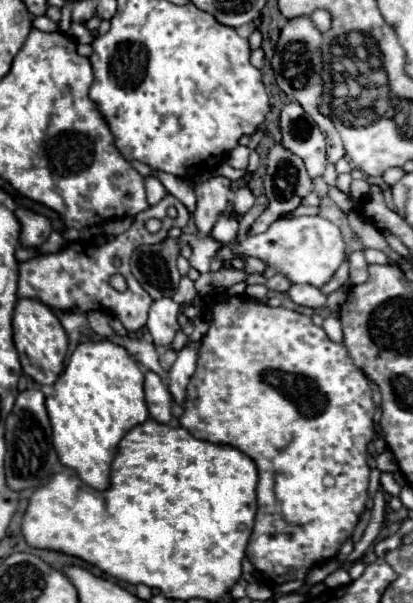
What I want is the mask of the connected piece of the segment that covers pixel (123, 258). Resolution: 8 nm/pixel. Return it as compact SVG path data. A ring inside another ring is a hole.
M166 194L158 204L150 206L144 212L140 212L130 230L126 230L124 234L120 234L116 238L110 238L102 246L78 248L78 242L72 242L70 246L66 246L64 250L60 250L56 254L36 256L32 260L22 262L20 270L18 270L20 272L18 298L40 300L42 304L52 308L54 312L88 314L92 310L106 310L108 314L118 318L128 332L136 332L136 330L146 326L148 310L150 310L154 300L138 284L138 280L132 276L132 272L130 272L130 256L132 256L134 248L138 248L142 244L160 244L160 242L164 242L170 228L184 228L188 220L190 220L190 214L188 214L186 206L178 198L174 198L172 194ZM168 206L178 208L178 218L168 218L168 214L166 214ZM150 218L158 218L162 222L162 228L156 234L150 234L144 228L144 222L150 220ZM112 274L122 274L126 278L128 290L124 294L110 288L110 276Z

